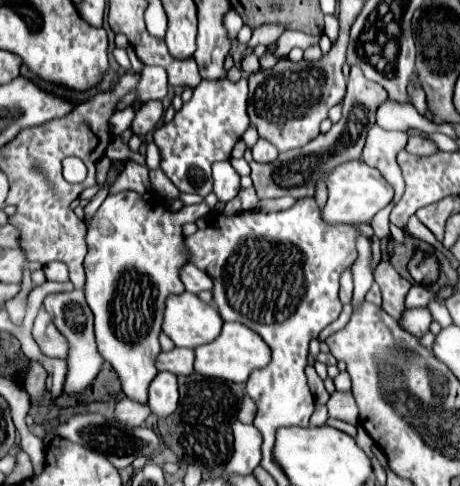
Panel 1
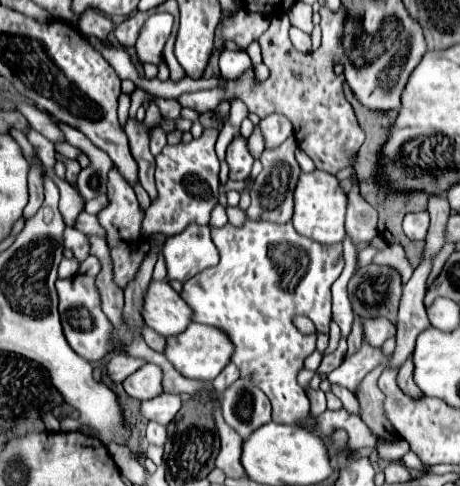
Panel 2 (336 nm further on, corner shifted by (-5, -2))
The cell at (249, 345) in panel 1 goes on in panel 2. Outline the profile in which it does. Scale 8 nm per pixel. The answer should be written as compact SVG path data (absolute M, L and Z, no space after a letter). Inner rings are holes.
M189 323L183 333L167 337L163 355L183 377L213 381L223 371L223 367L231 361L231 343L229 343L229 339L225 339L225 333L215 327Z

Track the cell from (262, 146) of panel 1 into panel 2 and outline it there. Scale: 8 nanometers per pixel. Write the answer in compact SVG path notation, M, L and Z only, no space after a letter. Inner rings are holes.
M279 113L263 117L259 127L261 127L263 135L265 135L265 147L267 149L281 145L289 135L293 135L291 121L285 119L285 115L279 115Z

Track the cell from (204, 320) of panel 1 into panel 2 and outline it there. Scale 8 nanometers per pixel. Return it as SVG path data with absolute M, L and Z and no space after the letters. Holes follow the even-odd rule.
M151 281L141 307L145 325L155 329L159 335L179 335L189 325L189 305L179 299L179 293L171 289L167 281Z

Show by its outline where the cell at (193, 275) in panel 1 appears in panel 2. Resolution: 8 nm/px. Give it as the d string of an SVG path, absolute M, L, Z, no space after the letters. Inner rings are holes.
M193 225L167 237L163 243L163 257L167 263L167 279L177 279L181 283L219 263L219 253L211 241L207 225Z

